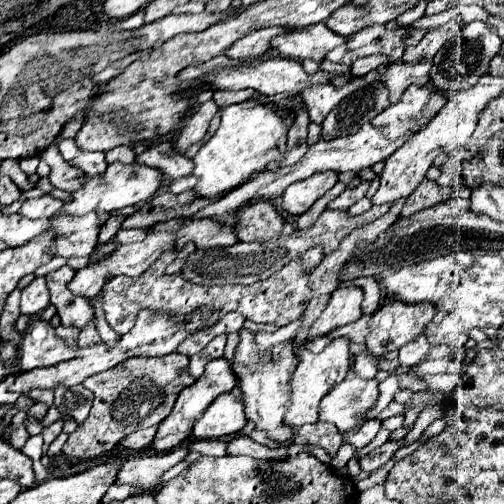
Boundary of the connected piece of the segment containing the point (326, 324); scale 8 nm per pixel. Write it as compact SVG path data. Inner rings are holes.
M341 284L333 294L321 316L313 322L309 328L307 340L315 340L319 336L329 334L335 328L341 328L345 324L351 324L363 316L361 310L363 304L363 292L357 286L351 284Z

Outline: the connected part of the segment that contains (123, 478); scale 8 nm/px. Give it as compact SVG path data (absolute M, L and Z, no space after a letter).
M175 448L157 456L129 456L123 458L115 484L133 484L143 490L151 490L159 484L165 470L175 466L187 456L187 448Z

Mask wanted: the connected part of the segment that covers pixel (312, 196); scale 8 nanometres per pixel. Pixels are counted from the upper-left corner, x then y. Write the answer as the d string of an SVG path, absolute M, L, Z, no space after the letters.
M321 172L307 180L287 186L287 190L283 192L283 210L291 216L307 212L317 198L321 198L329 188L335 186L335 182L337 182L335 172Z

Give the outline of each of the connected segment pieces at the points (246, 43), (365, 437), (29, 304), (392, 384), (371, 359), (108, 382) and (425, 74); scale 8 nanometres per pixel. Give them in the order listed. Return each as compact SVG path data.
M263 28L263 30L253 30L247 36L239 38L231 48L227 48L229 58L233 60L247 60L247 58L257 58L259 54L269 50L269 40L277 34L281 34L283 28Z
M377 418L375 420L367 420L355 434L347 436L343 442L351 444L355 448L363 448L363 446L367 446L375 438L375 434L379 432L379 428L381 428L381 422Z
M35 278L27 288L21 290L21 314L35 316L49 304L49 290L45 278Z
M391 374L385 382L381 382L379 384L379 400L377 400L377 404L375 404L375 410L369 414L371 418L373 416L377 416L383 408L387 408L387 404L393 400L393 396L401 390L401 384L399 384L399 374Z
M361 352L355 356L355 364L353 364L353 370L359 378L365 378L365 380L371 380L375 378L375 374L379 372L379 366L377 366L377 358L371 354L371 352Z
M179 352L155 358L133 356L111 370L89 376L83 386L95 394L93 408L89 418L79 424L73 434L69 434L69 440L63 446L63 454L69 458L97 458L113 450L115 444L127 434L133 434L139 428L157 426L161 420L165 420L165 416L171 414L179 392L195 382L187 366L189 356Z
M395 62L395 64L391 64L387 70L381 72L381 82L385 82L389 88L389 100L395 104L401 98L403 90L411 84L417 84L417 86L429 84L429 80L431 80L429 70L431 70L429 62L419 62L419 64Z

